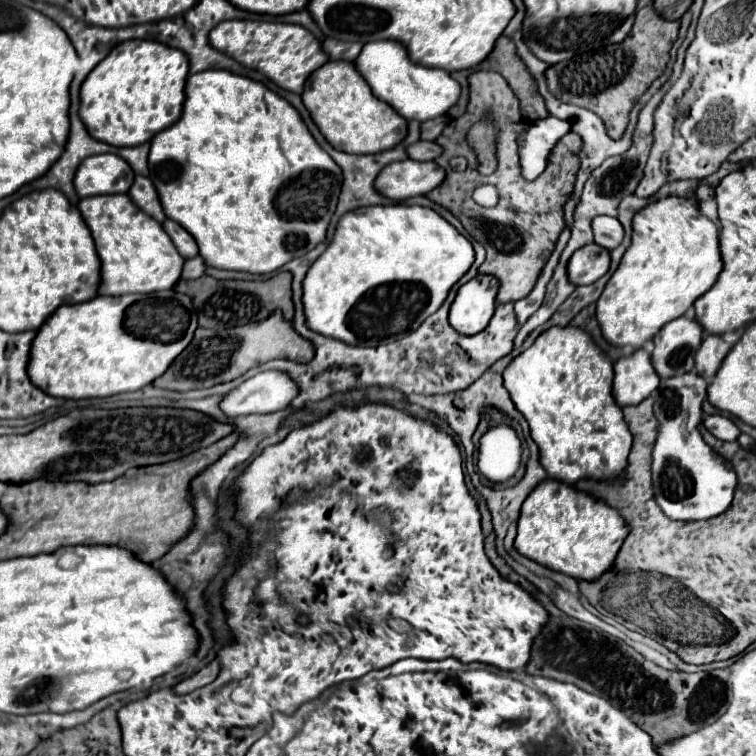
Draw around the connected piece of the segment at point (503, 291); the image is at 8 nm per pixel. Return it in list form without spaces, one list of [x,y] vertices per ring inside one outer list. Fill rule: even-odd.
[[[474,72],[468,78],[468,82],[470,82],[470,104],[464,116],[452,120],[444,128],[444,132],[436,138],[436,142],[444,148],[444,154],[436,158],[436,164],[446,170],[446,180],[438,188],[434,188],[428,194],[428,198],[448,208],[462,222],[468,234],[486,248],[486,262],[480,266],[480,272],[494,274],[500,280],[496,302],[506,304],[506,302],[522,300],[532,292],[536,280],[542,274],[544,264],[548,262],[554,250],[560,232],[564,230],[562,206],[572,196],[574,190],[576,170],[580,166],[578,154],[582,150],[582,142],[578,134],[568,132],[552,148],[546,170],[534,182],[524,180],[520,168],[520,156],[518,156],[518,136],[524,132],[524,118],[520,114],[520,102],[516,94],[512,94],[512,88],[508,86],[508,82],[504,82],[504,78],[498,72]],[[490,110],[500,128],[498,148],[496,148],[498,170],[490,176],[482,176],[478,172],[476,152],[466,142],[466,134],[470,126]],[[454,156],[468,158],[466,172],[456,172],[450,168],[448,162]],[[482,184],[494,184],[498,188],[500,202],[496,204],[496,208],[482,208],[472,200],[472,192]]]

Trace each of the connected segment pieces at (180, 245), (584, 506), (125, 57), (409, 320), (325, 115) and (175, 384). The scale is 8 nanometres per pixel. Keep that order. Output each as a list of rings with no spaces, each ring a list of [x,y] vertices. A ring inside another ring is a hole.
[[[166,220],[162,226],[164,226],[164,230],[168,232],[168,236],[172,238],[172,242],[176,244],[178,252],[180,252],[186,260],[188,260],[188,258],[194,258],[194,256],[198,254],[198,244],[196,244],[194,236],[188,234],[178,222],[174,222],[174,220]]]
[[[544,480],[522,504],[514,548],[536,564],[590,582],[612,568],[626,534],[628,526],[614,508],[592,496],[588,498],[584,492],[576,492],[572,486]]]
[[[128,40],[112,48],[80,88],[80,118],[90,136],[112,146],[138,146],[172,126],[184,108],[188,56],[156,40]]]
[[[380,204],[346,212],[336,226],[330,246],[310,266],[304,278],[302,302],[308,328],[330,338],[340,338],[352,346],[378,346],[400,340],[442,306],[450,288],[470,270],[472,264],[472,244],[432,208]]]
[[[328,60],[308,80],[302,94],[312,120],[332,146],[348,154],[372,154],[398,146],[408,136],[408,120],[372,94],[354,62]]]
[[[274,310],[262,322],[252,322],[236,328],[224,328],[224,330],[198,328],[190,346],[172,362],[172,366],[160,378],[154,380],[154,386],[168,390],[210,388],[222,382],[230,382],[232,378],[242,376],[250,368],[274,358],[286,358],[296,362],[310,362],[314,358],[312,342],[300,338],[300,334],[292,330],[292,322],[282,318],[280,310]]]

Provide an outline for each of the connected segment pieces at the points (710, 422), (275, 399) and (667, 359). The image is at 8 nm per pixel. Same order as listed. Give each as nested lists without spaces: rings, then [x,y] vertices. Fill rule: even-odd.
[[[714,414],[714,416],[704,416],[704,418],[706,418],[706,420],[704,420],[706,430],[708,430],[710,434],[714,434],[716,438],[720,438],[720,440],[724,440],[724,442],[734,442],[734,440],[738,440],[740,430],[738,430],[738,426],[736,426],[732,420],[728,420],[726,416]]]
[[[268,370],[256,374],[254,378],[242,382],[238,388],[228,392],[228,396],[220,402],[220,408],[228,416],[268,414],[290,408],[296,394],[296,382],[292,382],[288,374]]]
[[[676,318],[654,336],[652,366],[660,378],[694,370],[694,354],[702,342],[702,328],[692,318]]]

